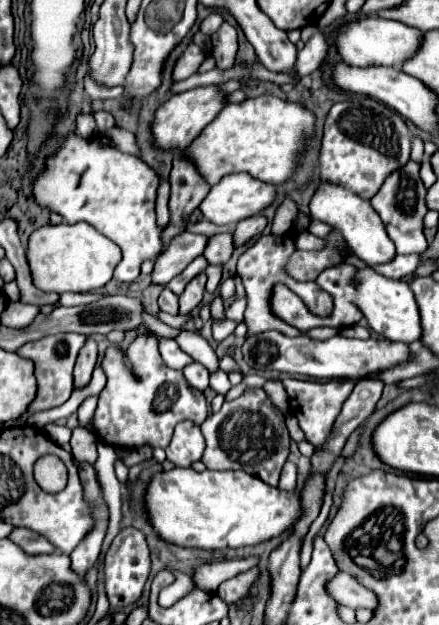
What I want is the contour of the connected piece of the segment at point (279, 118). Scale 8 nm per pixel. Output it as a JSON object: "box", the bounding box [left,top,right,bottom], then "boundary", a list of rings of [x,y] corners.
{"box":[185,96,315,186],"boundary":[[[259,96],[225,106],[185,154],[197,160],[199,172],[211,186],[235,172],[247,172],[269,184],[285,184],[297,172],[313,138],[315,114],[309,108],[277,96]]]}

